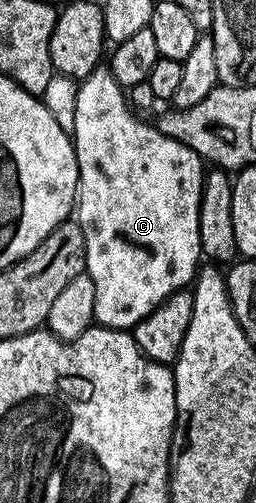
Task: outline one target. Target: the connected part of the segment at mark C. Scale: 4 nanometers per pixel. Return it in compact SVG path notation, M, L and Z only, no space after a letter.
M103 66L89 73L78 85L77 114L75 115L75 131L73 143L75 157L79 167L79 194L77 197L77 223L85 234L85 258L87 267L85 274L93 278L93 314L94 323L100 328L134 329L141 318L145 318L171 292L186 289L194 281L200 267L203 251L201 250L201 198L203 197L203 178L205 175L205 161L192 148L169 138L159 132L154 123L142 124L140 117L133 111L128 97L125 95L124 85L118 84L113 74Z

